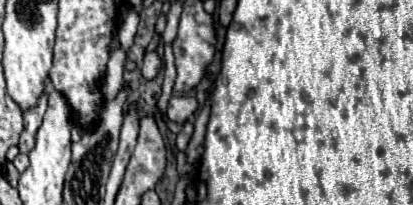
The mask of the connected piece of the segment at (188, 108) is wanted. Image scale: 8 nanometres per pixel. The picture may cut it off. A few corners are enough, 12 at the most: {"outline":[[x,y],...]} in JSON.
{"outline":[[171,96],[167,118],[183,124],[197,110],[191,96]]}

